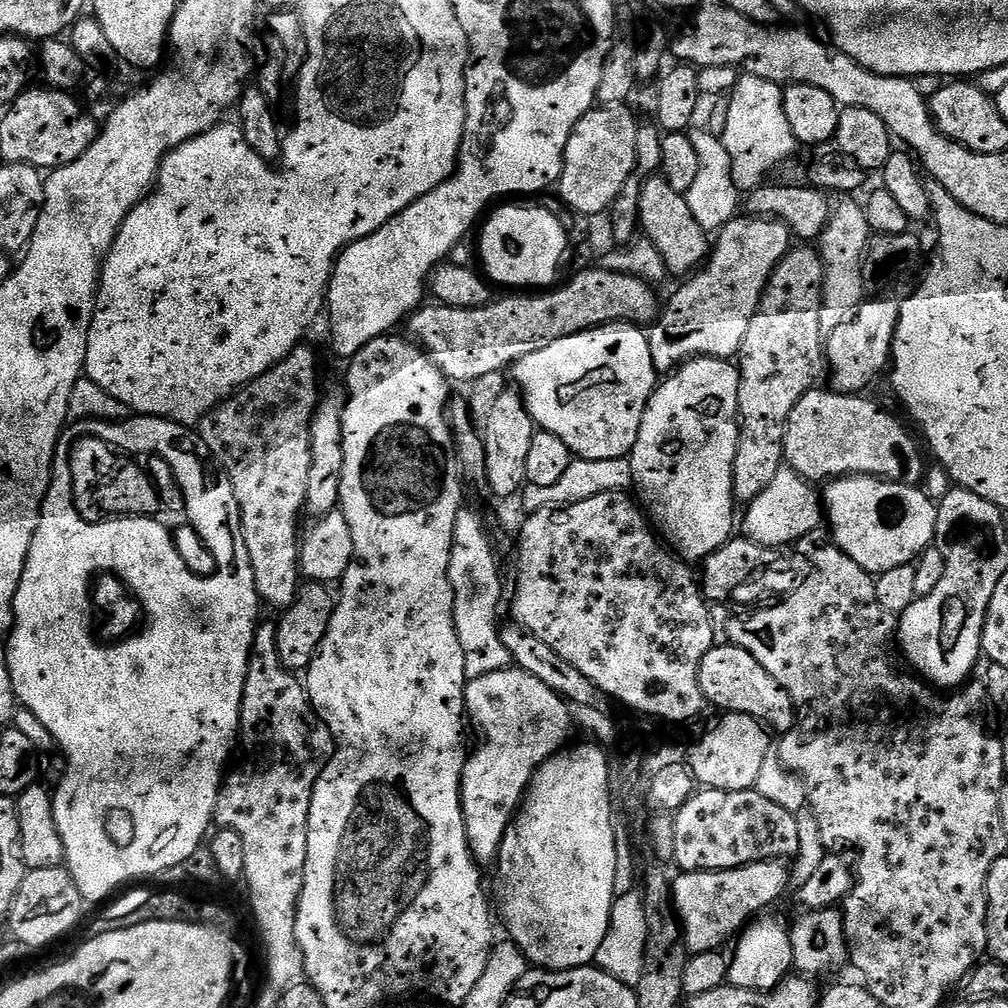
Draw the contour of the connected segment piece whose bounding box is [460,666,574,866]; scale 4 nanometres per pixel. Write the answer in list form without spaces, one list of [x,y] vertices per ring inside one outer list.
[[[509,666],[500,672],[488,673],[484,677],[469,679],[464,689],[464,707],[471,727],[472,724],[476,727],[476,749],[473,752],[471,749],[470,755],[464,761],[464,773],[460,775],[460,808],[464,812],[464,826],[468,835],[468,851],[472,853],[472,859],[480,866],[484,866],[484,864],[491,865],[500,854],[502,838],[510,827],[524,799],[524,793],[528,791],[528,785],[532,783],[532,776],[550,757],[555,756],[557,752],[561,751],[569,743],[568,731],[573,730],[574,723],[568,713],[568,704],[563,697],[554,690],[550,690],[550,686],[546,686],[546,682],[538,682],[538,678],[526,674],[515,666]]]

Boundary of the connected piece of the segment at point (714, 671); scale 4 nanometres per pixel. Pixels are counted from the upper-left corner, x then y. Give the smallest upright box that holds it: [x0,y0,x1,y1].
[700,642,794,733]

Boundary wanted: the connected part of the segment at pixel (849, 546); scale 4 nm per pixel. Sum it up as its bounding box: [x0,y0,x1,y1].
[823,476,937,574]

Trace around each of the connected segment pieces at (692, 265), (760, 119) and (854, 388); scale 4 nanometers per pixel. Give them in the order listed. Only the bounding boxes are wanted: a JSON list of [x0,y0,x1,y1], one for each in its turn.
[[639,174,710,277],[722,74,798,194],[826,299,900,394]]

